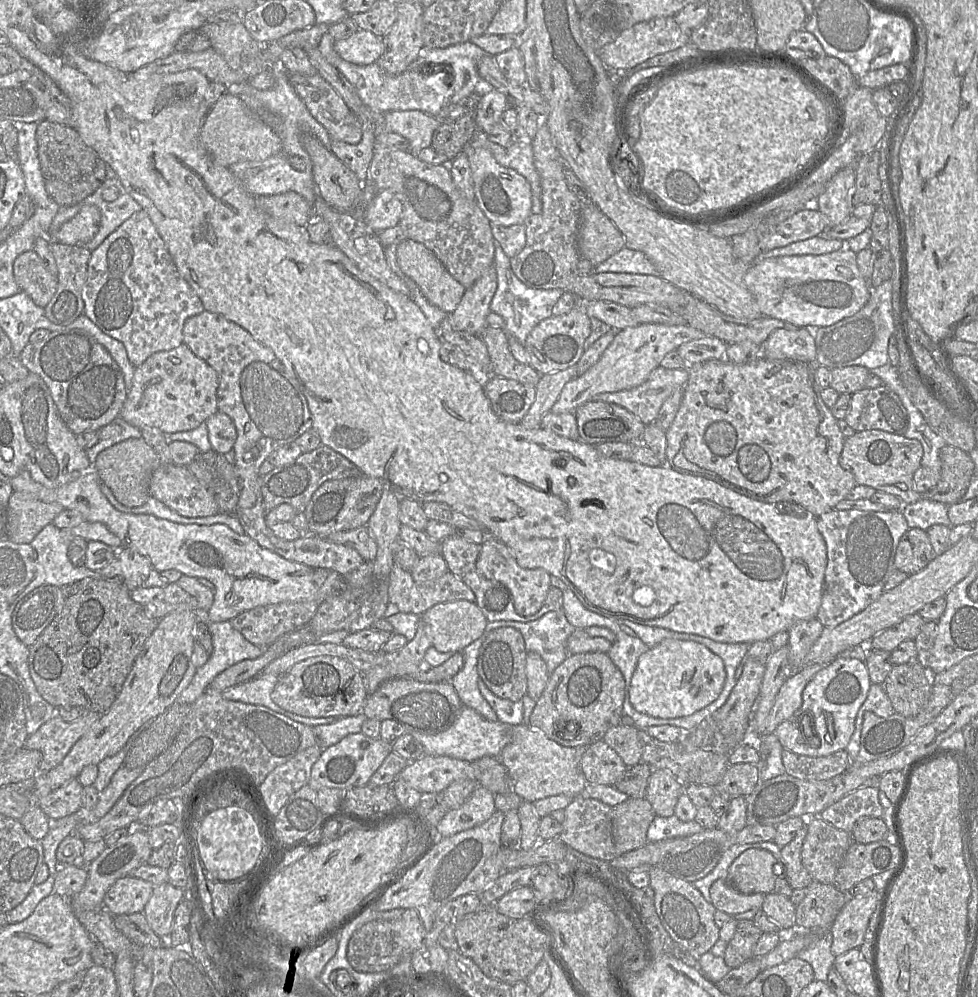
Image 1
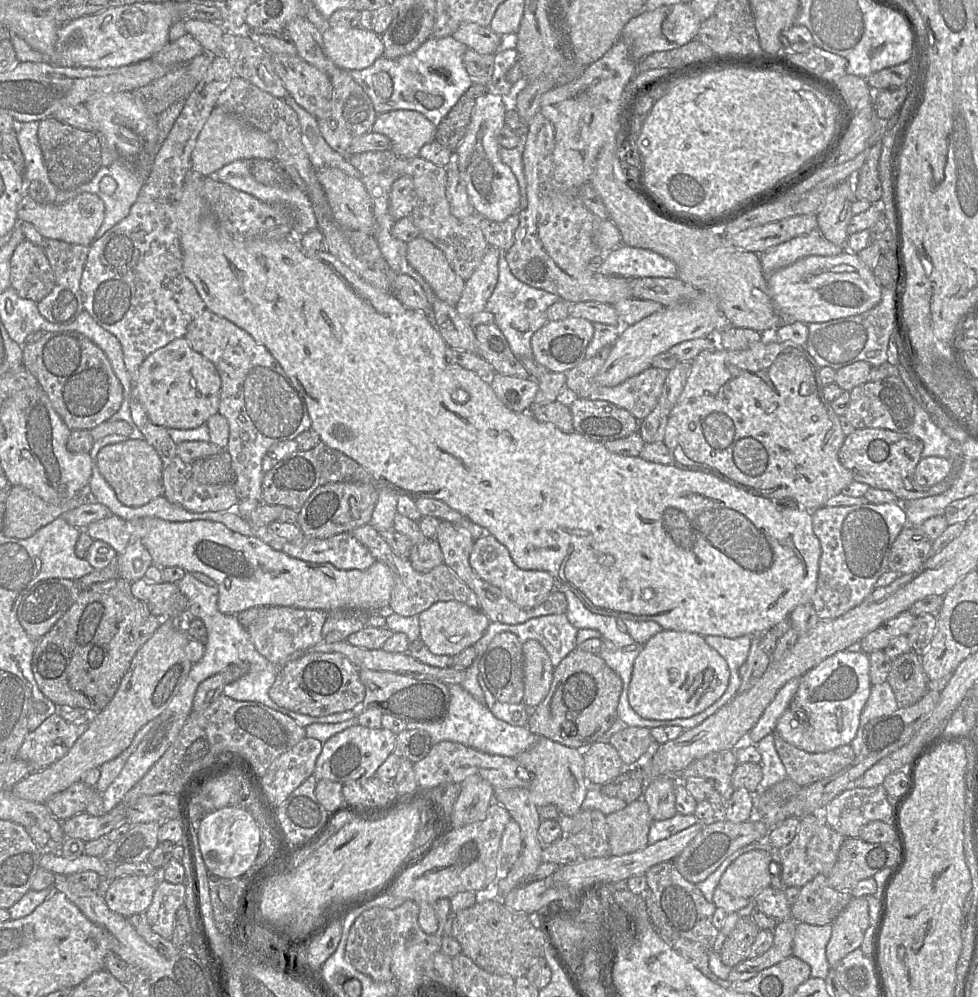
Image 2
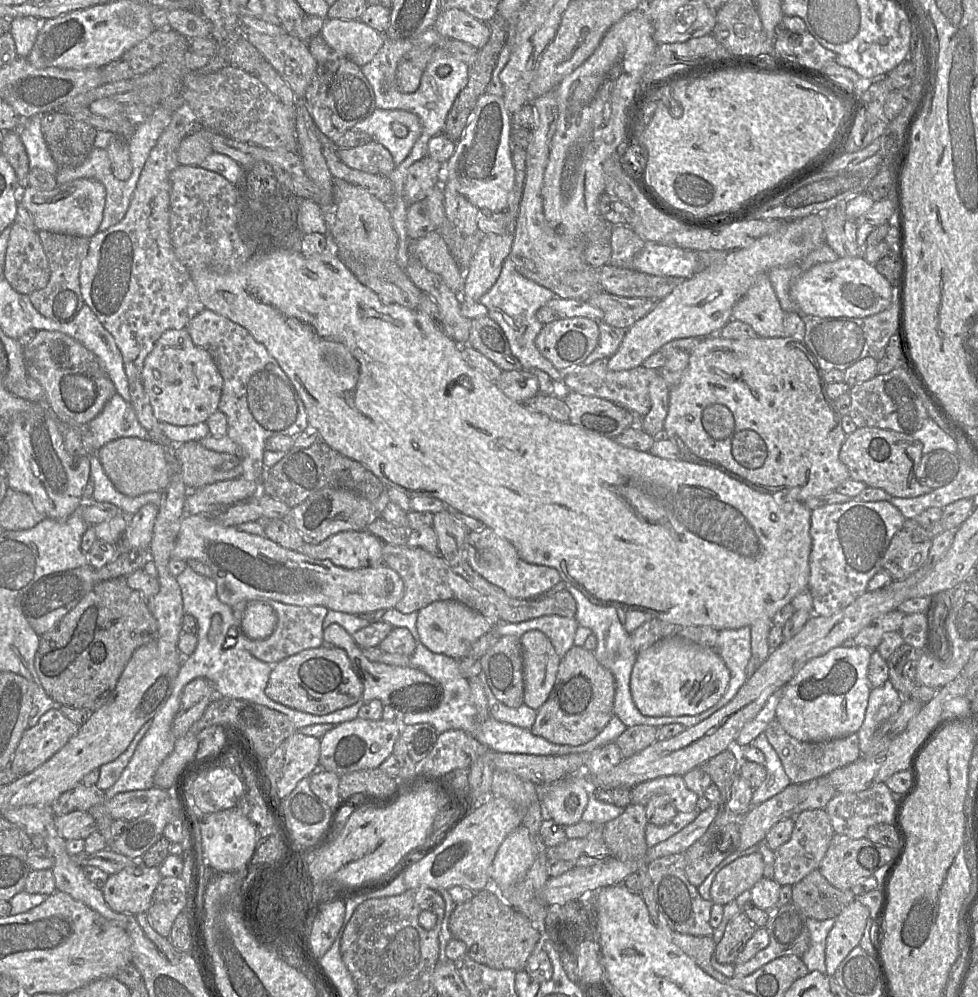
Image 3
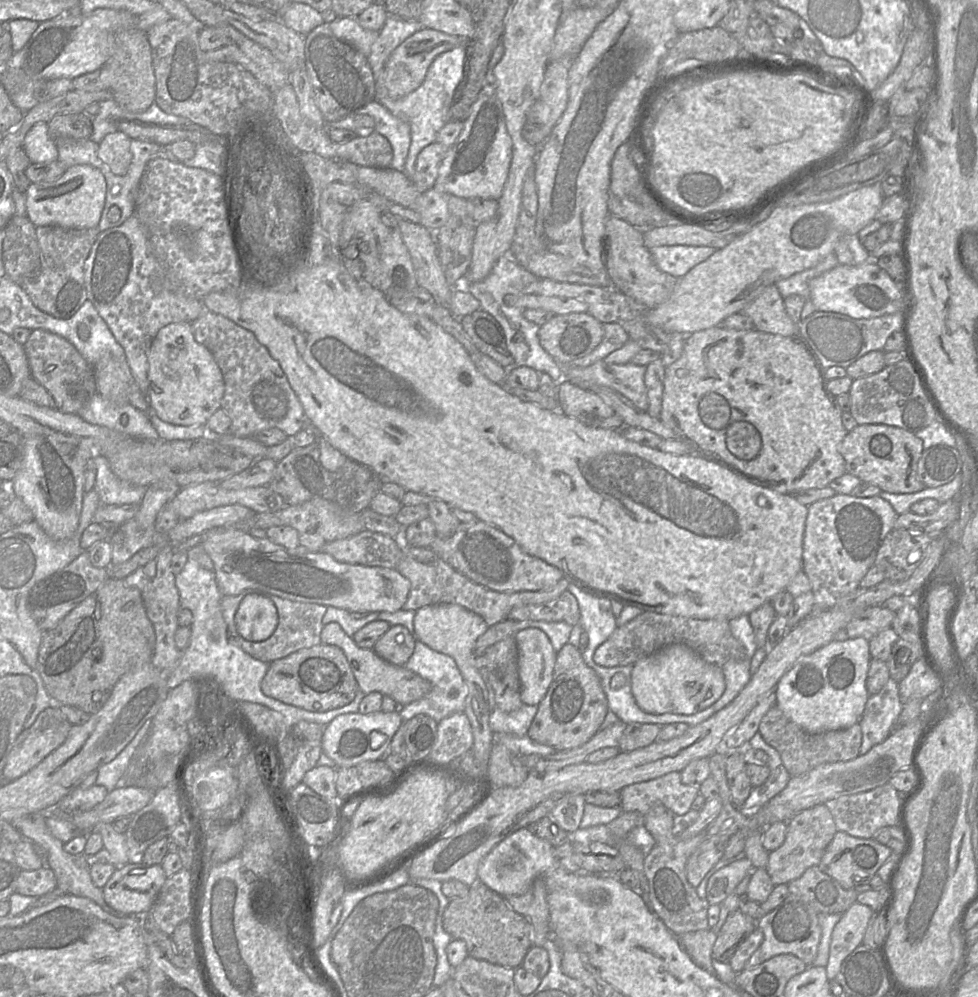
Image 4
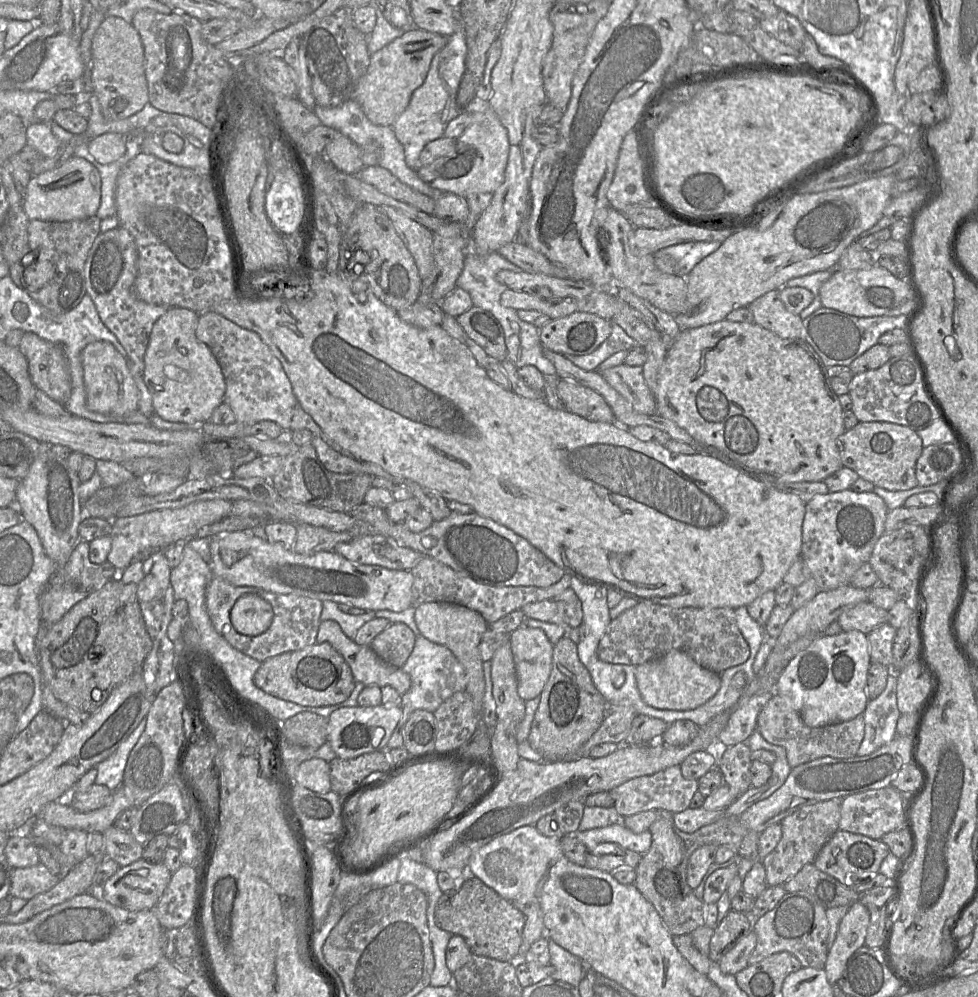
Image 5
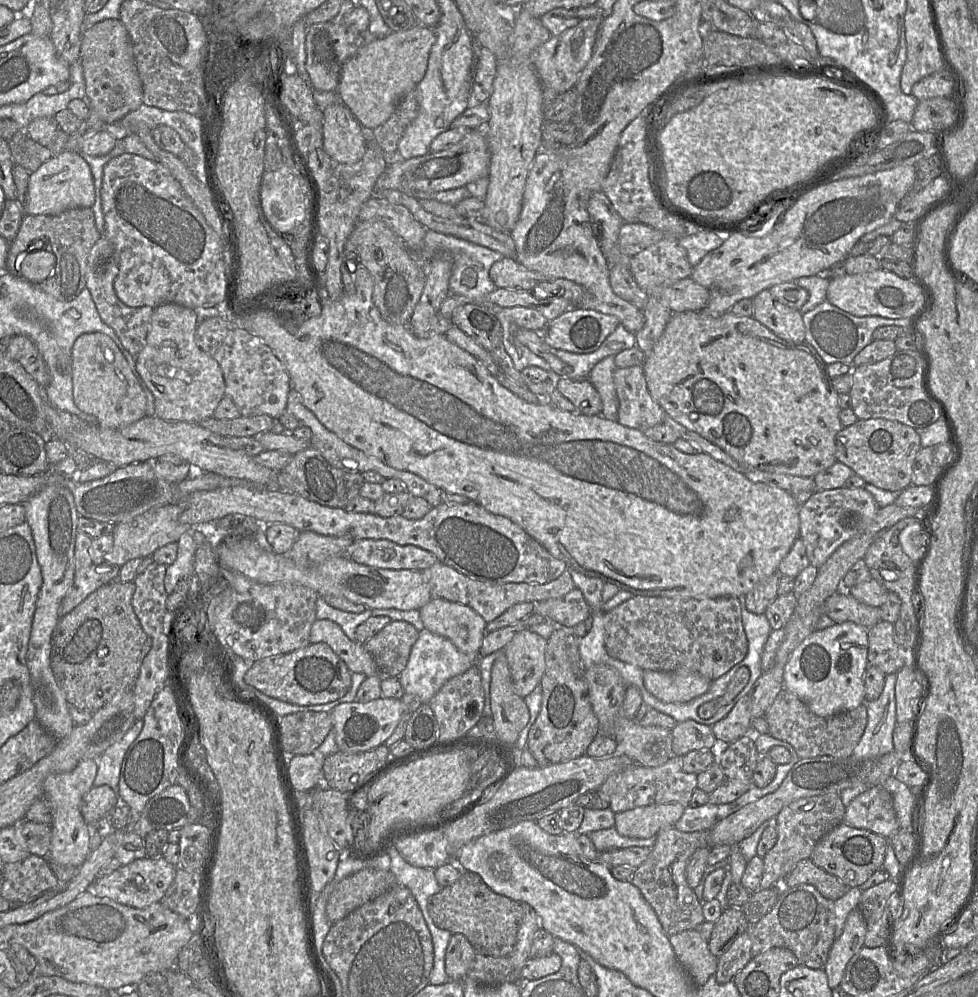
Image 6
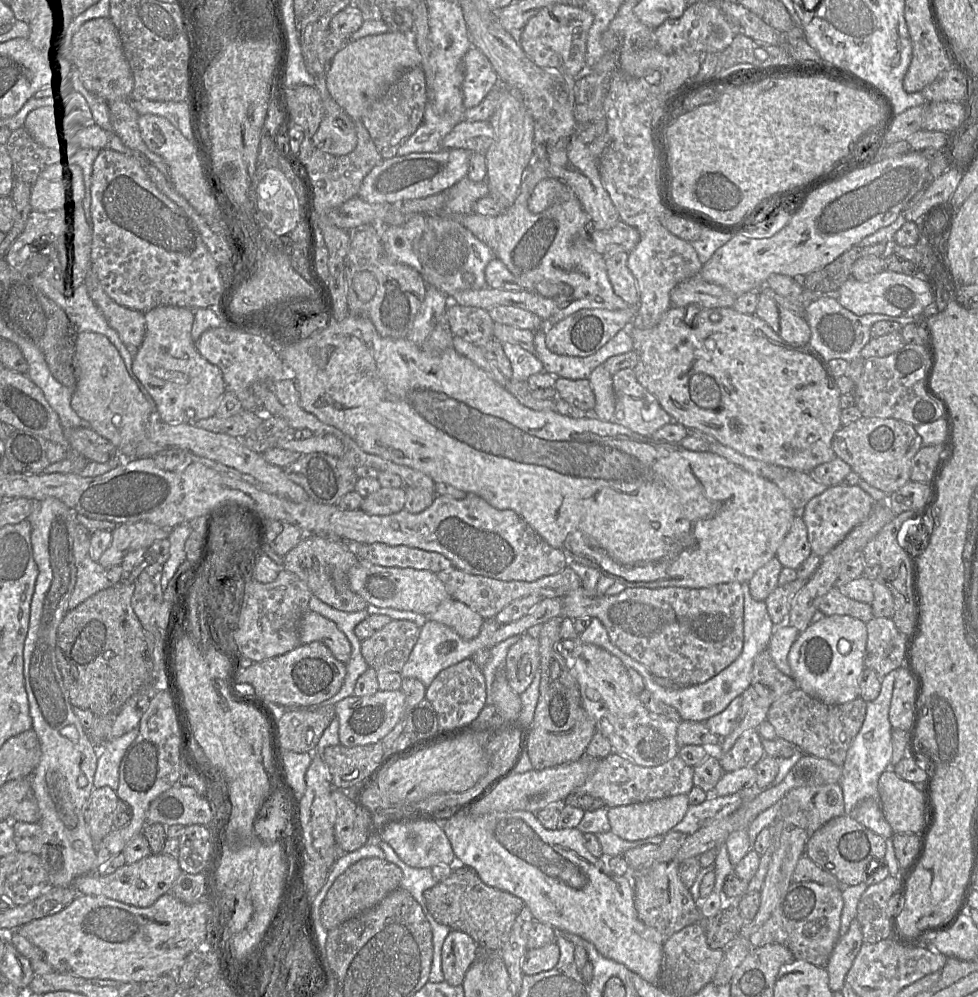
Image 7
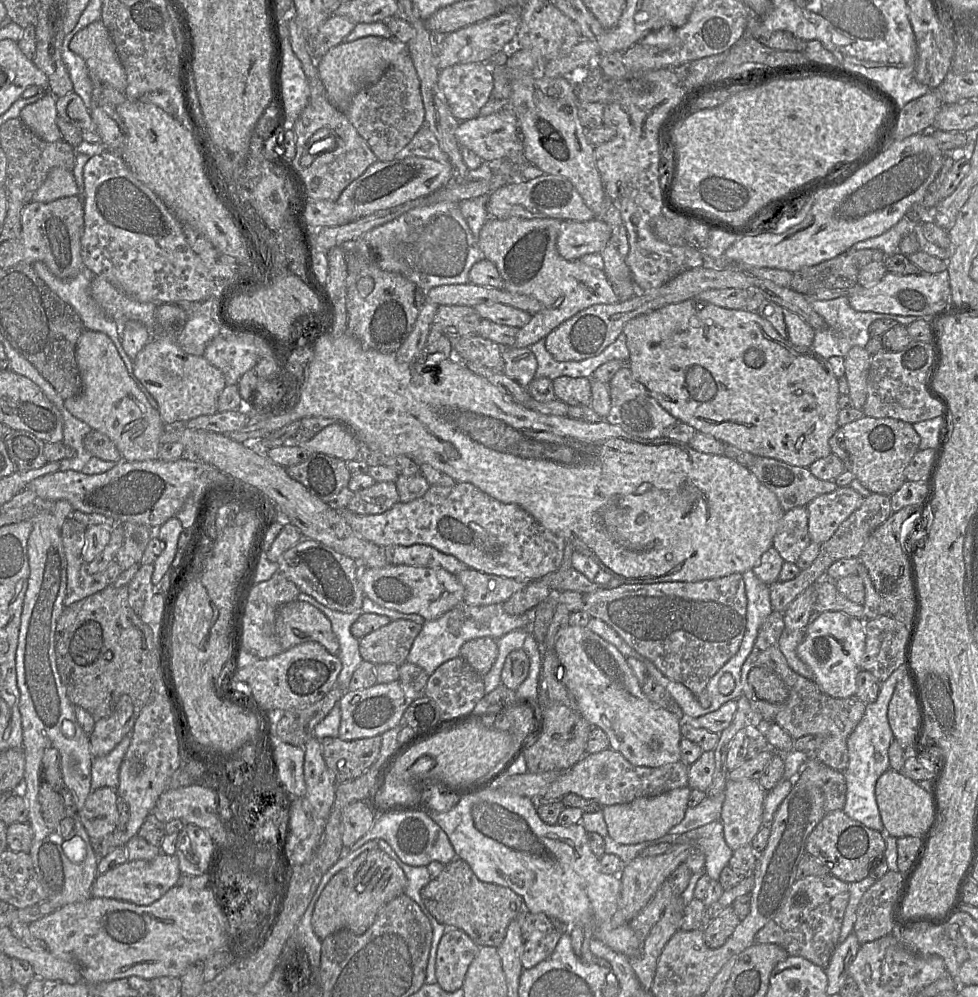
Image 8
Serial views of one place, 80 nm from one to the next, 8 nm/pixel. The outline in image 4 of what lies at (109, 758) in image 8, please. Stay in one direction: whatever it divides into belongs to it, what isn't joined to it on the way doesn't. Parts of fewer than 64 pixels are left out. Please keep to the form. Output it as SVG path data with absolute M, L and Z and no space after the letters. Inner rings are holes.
M147 720L131 742L112 761L97 769L98 777L94 784L106 787L108 792L117 787L117 783L124 776L137 747L148 735L151 725L152 720Z

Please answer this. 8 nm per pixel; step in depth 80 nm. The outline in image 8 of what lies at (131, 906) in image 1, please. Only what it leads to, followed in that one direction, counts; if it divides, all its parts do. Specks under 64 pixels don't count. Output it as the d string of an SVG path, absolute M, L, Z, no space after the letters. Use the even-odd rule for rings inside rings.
M161 852L154 859L127 861L104 874L98 874L91 888L91 896L148 906L159 900L172 887L177 885L180 877L181 871L178 857Z

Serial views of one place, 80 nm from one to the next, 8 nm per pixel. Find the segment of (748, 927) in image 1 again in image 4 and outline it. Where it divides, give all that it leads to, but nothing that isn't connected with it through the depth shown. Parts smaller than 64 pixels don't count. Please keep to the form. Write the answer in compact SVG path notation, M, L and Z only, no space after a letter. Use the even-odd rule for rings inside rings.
M739 909L730 912L717 934L712 949L712 958L722 963L728 963L737 948L756 929L756 921Z

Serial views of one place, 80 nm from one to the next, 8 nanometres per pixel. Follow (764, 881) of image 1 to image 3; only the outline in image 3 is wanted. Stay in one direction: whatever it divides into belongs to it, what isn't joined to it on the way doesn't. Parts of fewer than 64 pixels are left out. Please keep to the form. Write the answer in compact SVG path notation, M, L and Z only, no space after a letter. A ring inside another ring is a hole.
M759 852L740 857L721 869L710 889L711 901L725 905L750 890L764 877L764 861Z

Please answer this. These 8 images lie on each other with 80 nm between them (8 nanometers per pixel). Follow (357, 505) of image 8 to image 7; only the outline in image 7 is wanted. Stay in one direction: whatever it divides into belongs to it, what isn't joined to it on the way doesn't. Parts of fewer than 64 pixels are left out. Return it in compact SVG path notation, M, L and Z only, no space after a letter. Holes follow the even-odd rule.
M381 487L363 499L360 509L369 515L390 515L404 509L405 500L404 487Z

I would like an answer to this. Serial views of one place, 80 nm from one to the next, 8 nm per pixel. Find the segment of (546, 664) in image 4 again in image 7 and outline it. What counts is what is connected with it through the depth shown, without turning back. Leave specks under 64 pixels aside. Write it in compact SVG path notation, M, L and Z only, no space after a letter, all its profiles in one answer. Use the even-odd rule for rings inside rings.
M527 633L510 647L506 656L505 672L511 689L518 695L532 683L540 667L539 640Z

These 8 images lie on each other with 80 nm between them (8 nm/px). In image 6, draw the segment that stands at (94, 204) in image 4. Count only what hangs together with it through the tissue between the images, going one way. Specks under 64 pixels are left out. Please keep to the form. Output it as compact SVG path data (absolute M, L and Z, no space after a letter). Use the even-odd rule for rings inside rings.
M76 151L55 154L30 174L27 215L56 215L72 208L92 208L94 202L95 187L90 166Z

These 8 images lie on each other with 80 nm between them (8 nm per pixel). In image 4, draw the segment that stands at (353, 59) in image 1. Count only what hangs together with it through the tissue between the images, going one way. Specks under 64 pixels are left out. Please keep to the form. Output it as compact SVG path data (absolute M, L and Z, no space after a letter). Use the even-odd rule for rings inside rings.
M336 17L329 26L339 40L350 44L367 57L379 35L379 31L363 28L355 17Z

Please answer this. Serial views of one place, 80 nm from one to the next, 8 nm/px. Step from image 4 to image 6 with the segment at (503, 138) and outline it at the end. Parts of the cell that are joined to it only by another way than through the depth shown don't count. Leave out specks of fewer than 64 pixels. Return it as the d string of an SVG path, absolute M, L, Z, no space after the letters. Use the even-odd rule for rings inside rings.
M473 129L459 143L446 150L388 164L375 183L375 191L397 190L412 195L459 188L488 176L489 162L487 138L478 129Z

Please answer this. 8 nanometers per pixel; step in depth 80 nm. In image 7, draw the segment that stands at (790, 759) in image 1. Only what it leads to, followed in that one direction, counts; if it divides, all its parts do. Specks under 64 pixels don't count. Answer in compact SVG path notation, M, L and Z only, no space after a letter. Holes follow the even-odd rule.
M768 649L754 659L751 684L757 692L773 701L767 720L779 738L797 745L804 754L830 760L843 766L847 751L861 729L866 716L866 701L858 697L852 701L828 705L799 689L792 676L782 673L773 662Z

